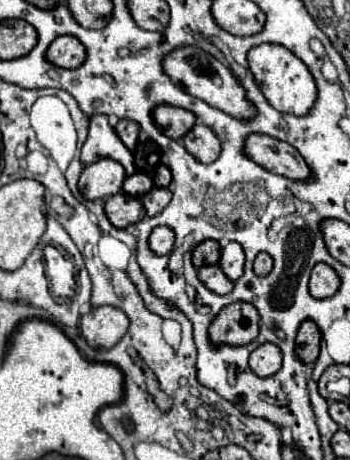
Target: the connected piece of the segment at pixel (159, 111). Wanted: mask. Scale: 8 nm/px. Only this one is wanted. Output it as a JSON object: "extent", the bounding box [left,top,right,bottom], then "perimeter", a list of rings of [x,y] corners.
{"extent":[154,105,196,139],"perimeter":[[[172,105],[156,107],[154,119],[156,119],[156,125],[162,129],[162,133],[168,135],[170,139],[184,137],[196,125],[196,115],[192,111],[172,107]]]}

